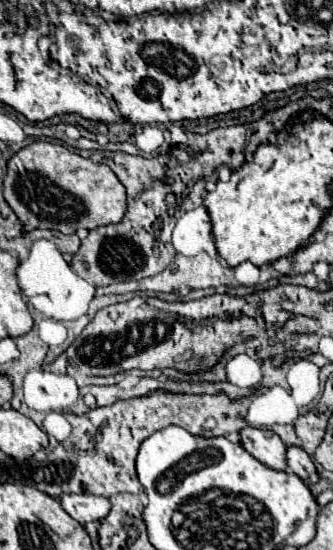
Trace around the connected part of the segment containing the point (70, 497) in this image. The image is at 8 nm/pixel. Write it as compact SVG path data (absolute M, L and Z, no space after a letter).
M66 494L60 498L60 504L80 524L102 520L112 508L106 496L94 496L94 494Z

